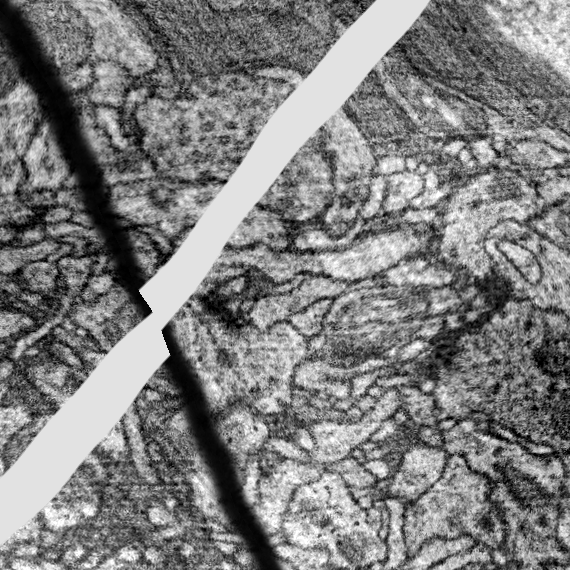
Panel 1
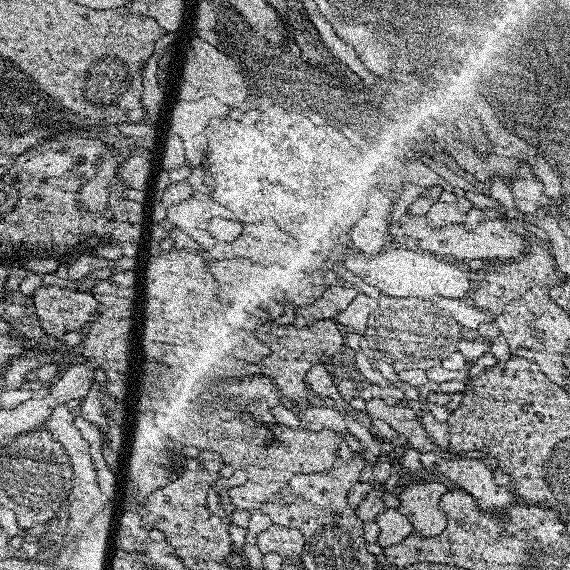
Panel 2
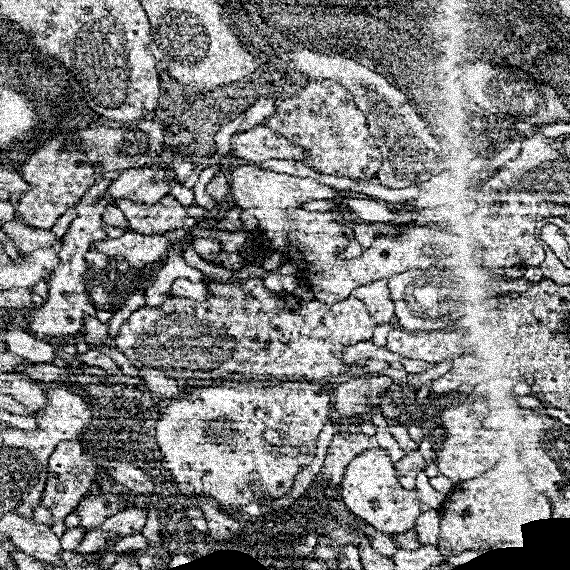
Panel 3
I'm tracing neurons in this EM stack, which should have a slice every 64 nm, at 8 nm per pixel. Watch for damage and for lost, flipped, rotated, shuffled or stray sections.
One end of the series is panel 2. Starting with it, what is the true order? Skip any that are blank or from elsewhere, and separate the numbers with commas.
2, 1, 3

